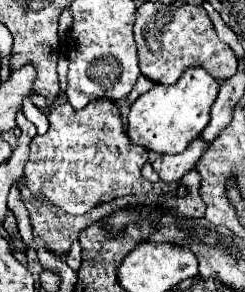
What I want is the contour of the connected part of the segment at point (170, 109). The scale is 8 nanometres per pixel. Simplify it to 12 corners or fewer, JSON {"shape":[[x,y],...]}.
{"shape":[[205,68],[141,94],[133,144],[179,154],[203,132],[219,92]]}

